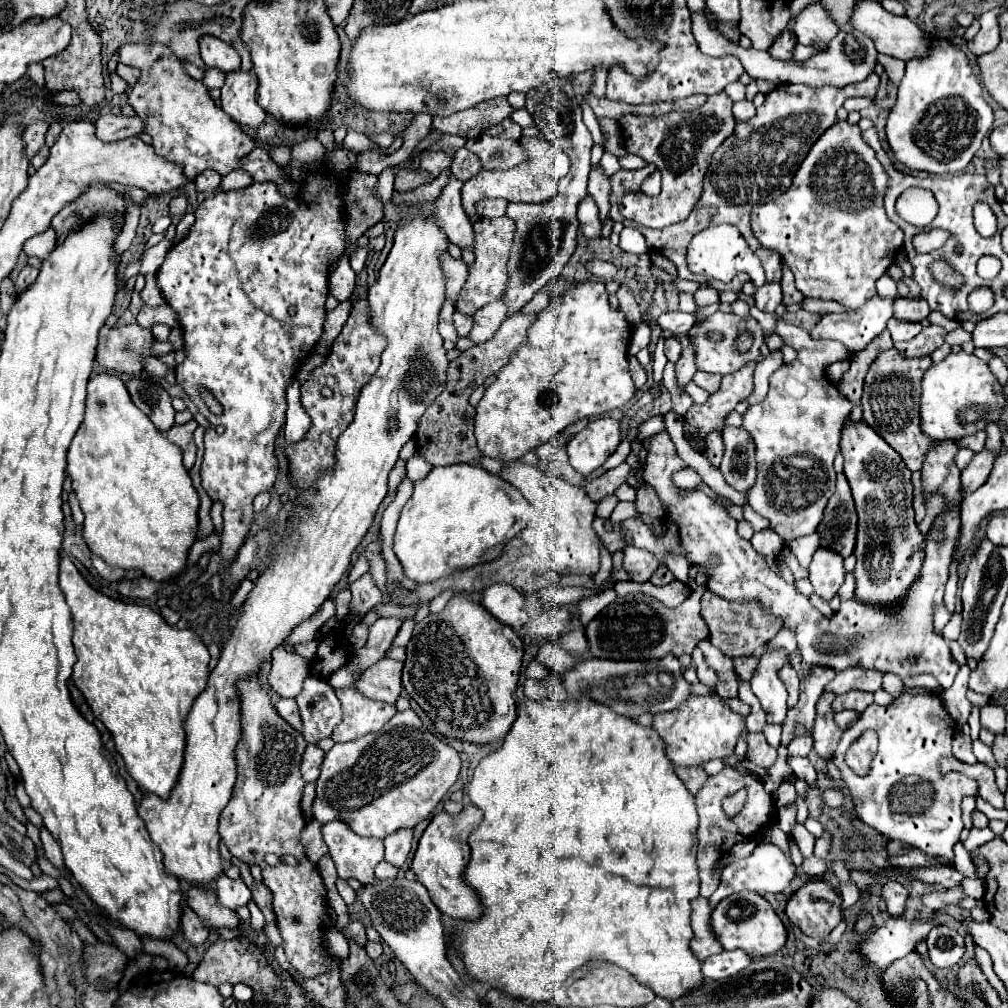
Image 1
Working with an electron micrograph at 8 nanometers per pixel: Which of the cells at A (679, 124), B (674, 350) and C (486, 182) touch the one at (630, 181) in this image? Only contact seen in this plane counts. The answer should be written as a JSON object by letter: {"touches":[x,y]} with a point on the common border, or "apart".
{"A":{"touches":[620,203]},"B":"apart","C":"apart"}

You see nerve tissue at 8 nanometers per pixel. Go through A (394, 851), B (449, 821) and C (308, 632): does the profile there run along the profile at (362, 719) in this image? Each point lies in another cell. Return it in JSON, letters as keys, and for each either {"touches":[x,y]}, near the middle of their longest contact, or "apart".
{"A":"apart","B":"apart","C":"apart"}

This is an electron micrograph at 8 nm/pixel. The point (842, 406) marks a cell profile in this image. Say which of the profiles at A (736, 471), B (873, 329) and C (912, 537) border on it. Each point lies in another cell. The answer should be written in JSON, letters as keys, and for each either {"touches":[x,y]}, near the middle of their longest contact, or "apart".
{"A":{"touches":[755,479]},"B":{"touches":[831,339]},"C":{"touches":[841,434]}}

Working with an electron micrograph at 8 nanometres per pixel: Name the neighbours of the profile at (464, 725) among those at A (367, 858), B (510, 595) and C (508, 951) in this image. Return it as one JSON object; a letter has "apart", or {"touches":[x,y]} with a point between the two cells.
{"A":"apart","B":{"touches":[496,618]},"C":{"touches":[511,724]}}

